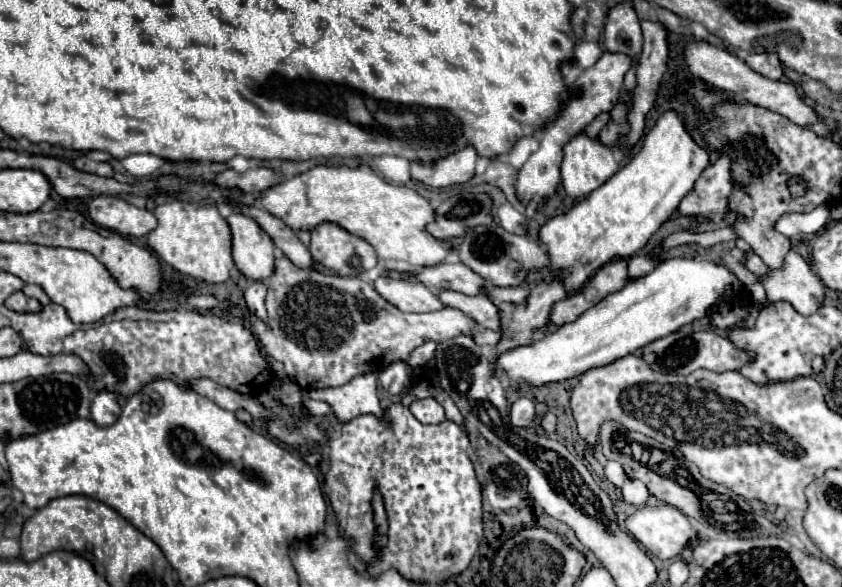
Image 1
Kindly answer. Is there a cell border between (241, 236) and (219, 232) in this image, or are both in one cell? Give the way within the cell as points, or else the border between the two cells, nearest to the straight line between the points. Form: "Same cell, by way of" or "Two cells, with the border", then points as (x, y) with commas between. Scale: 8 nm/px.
Two cells, with the border (227, 219), (232, 234), (231, 254), (232, 259), (235, 263), (235, 269)

